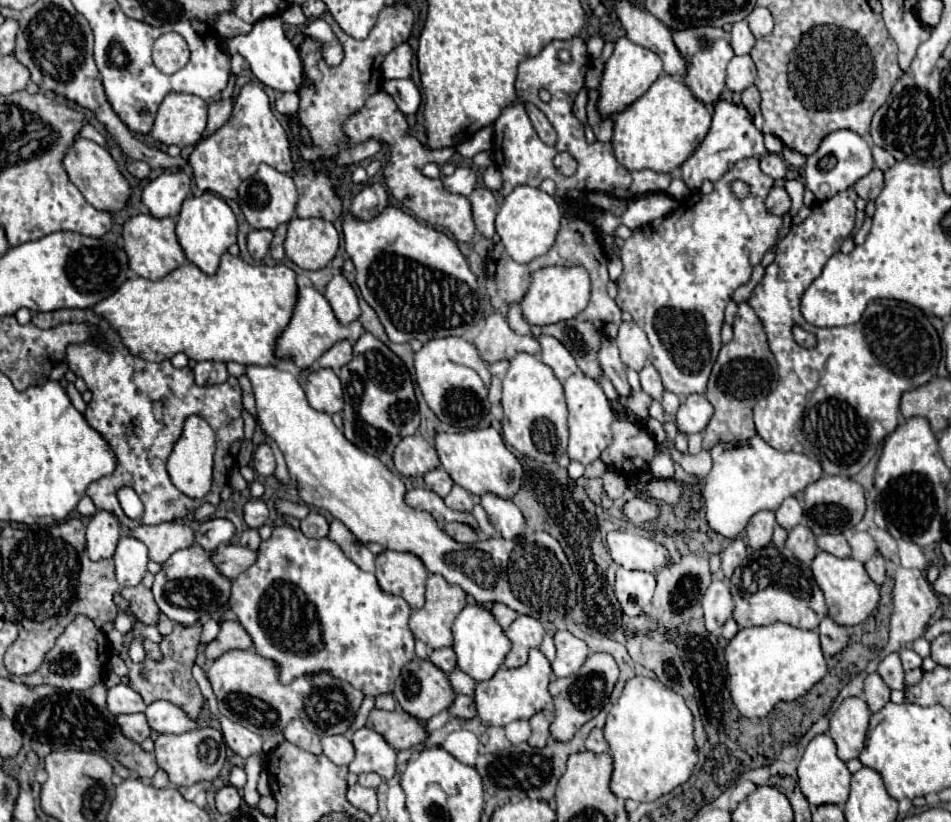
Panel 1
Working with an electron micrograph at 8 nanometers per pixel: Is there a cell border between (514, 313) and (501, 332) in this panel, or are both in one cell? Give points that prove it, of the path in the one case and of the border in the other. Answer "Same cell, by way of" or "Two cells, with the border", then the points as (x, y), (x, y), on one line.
Two cells, with the border (506, 316), (508, 324), (518, 334), (530, 334)

